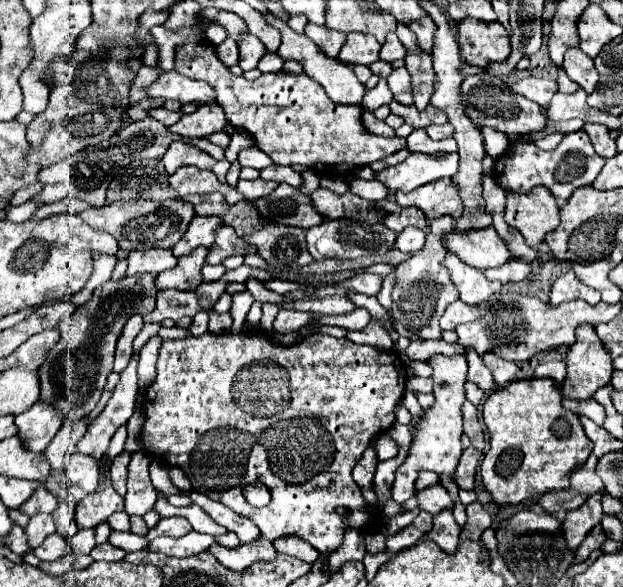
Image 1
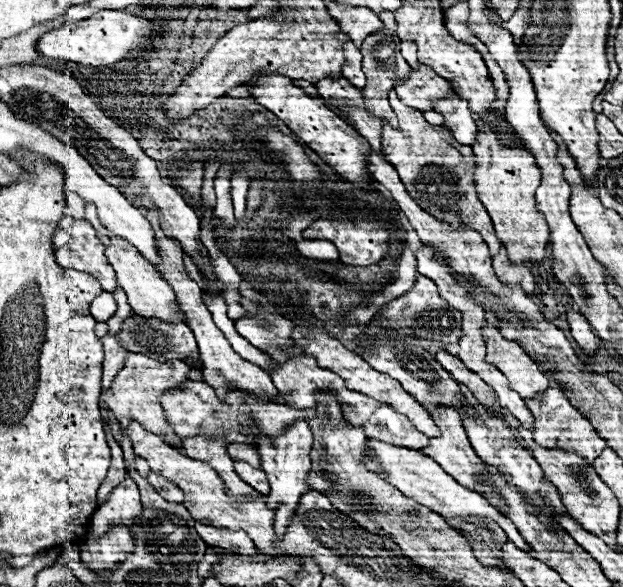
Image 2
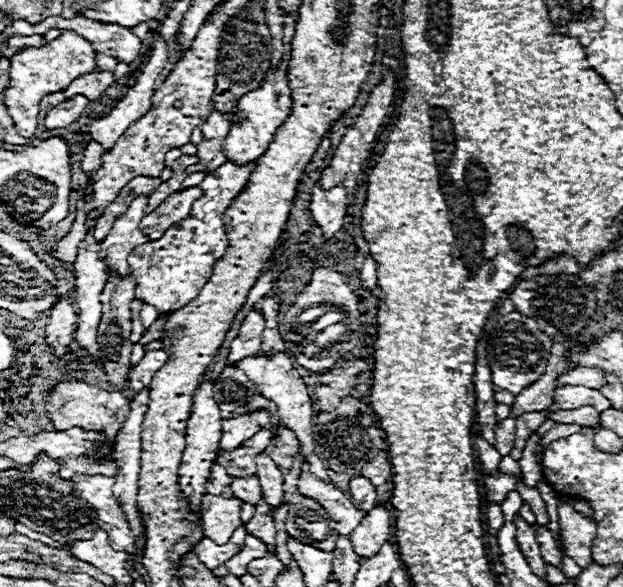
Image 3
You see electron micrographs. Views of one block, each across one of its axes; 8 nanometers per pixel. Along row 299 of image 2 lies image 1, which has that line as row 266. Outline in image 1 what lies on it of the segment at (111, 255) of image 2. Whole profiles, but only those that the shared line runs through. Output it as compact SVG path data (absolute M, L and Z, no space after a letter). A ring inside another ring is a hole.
M152 248L152 250L144 250L144 252L130 252L128 254L128 276L134 274L142 274L142 272L150 272L150 274L158 274L164 270L174 268L174 264L178 262L178 258L172 254L172 250L160 250L160 248Z

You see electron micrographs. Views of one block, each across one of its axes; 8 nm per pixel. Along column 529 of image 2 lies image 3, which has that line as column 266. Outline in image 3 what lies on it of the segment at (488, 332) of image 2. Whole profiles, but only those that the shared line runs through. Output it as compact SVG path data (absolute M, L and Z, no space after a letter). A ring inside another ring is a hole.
M276 352L272 356L266 356L266 354L248 356L248 358L238 360L234 366L240 368L240 370L244 370L246 376L250 378L250 382L254 382L258 386L260 394L276 404L278 416L280 416L282 424L296 434L296 438L300 442L300 454L310 464L310 470L314 472L314 476L320 476L322 480L328 480L326 468L324 468L322 460L316 456L316 452L314 452L314 440L312 440L312 434L314 434L312 432L312 416L314 416L312 398L308 396L308 388L306 388L302 376L298 374L298 370L294 368L292 360L284 352Z

